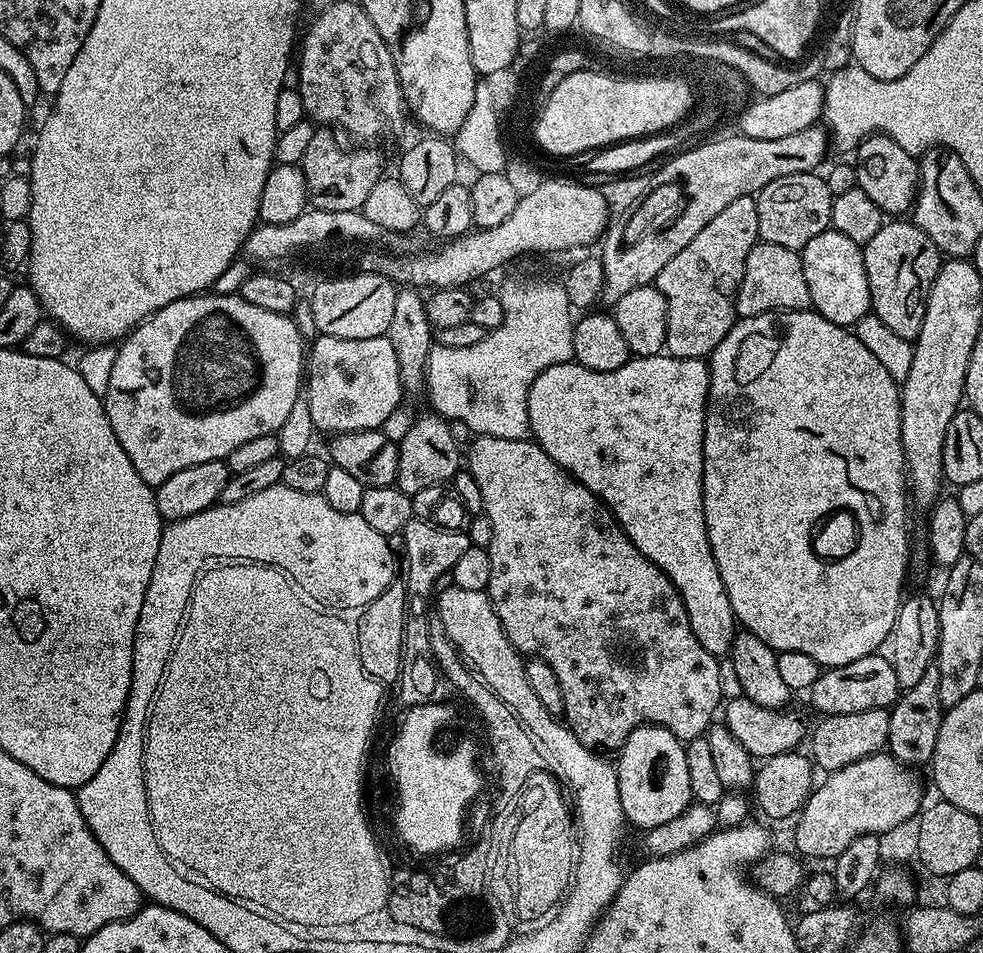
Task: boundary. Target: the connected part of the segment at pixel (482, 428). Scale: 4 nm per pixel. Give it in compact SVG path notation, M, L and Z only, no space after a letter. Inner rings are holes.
M508 280L498 295L504 317L482 342L461 352L441 344L430 350L426 393L431 411L447 421L466 422L476 436L522 440L530 432L528 395L534 378L550 366L567 365L574 357L574 309L560 282Z

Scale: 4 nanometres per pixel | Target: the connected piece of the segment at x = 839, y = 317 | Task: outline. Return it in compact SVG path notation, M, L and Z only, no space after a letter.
M829 230L810 238L800 252L802 270L806 274L806 286L810 286L811 307L822 318L835 324L855 326L872 307L870 282L866 282L864 249L850 242L846 234Z

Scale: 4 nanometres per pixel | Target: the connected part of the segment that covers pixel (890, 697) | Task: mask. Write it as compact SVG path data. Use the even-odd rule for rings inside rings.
M877 654L858 658L858 662L850 662L846 666L821 671L810 689L811 696L813 706L824 716L862 714L862 710L891 709L892 705L901 699L902 689L898 674L894 674L891 659L887 655Z

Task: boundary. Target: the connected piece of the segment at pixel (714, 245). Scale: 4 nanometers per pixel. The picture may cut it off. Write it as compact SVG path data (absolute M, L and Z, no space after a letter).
M755 196L730 202L658 274L655 285L666 298L667 355L687 360L704 360L730 334L736 315L736 295L746 270L746 258L760 240Z

